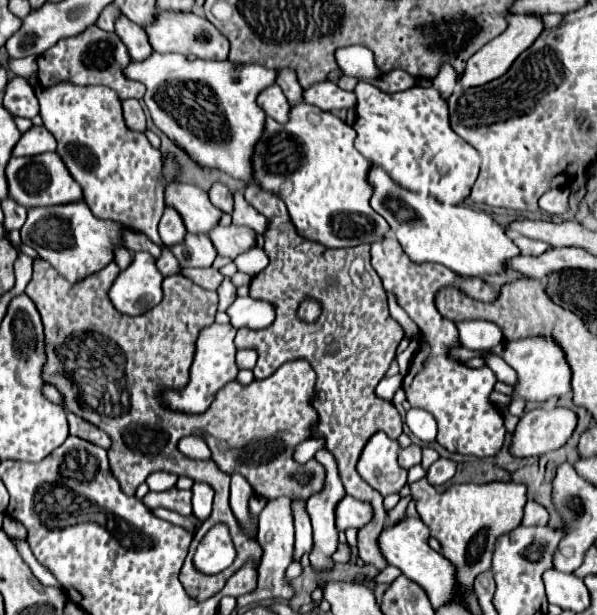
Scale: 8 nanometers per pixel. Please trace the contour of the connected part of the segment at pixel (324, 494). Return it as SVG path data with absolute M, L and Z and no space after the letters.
M319 450L313 458L325 468L325 488L307 500L307 510L311 516L313 540L315 540L309 558L315 570L325 570L333 566L331 554L339 546L339 530L335 528L335 506L337 500L345 496L345 490L339 480L337 464L331 452Z

